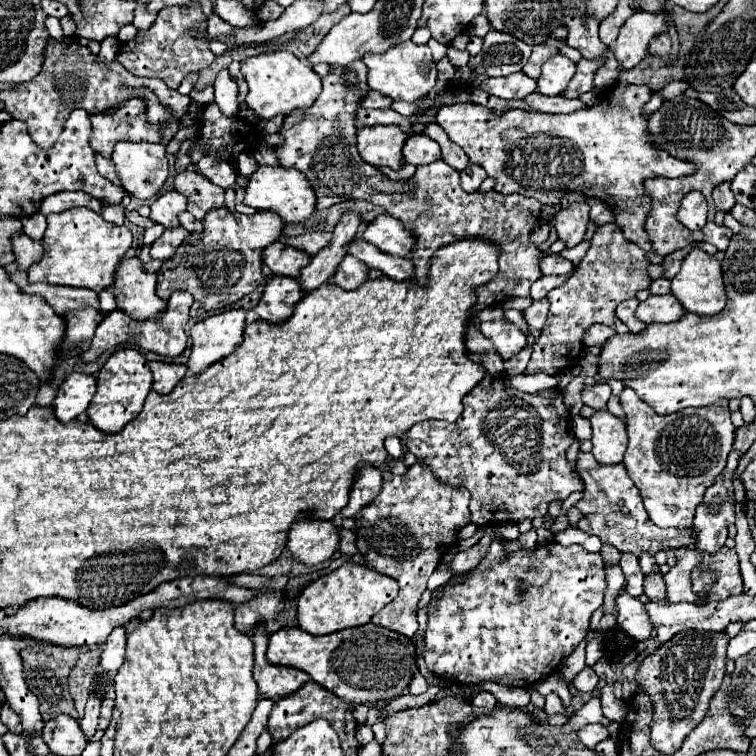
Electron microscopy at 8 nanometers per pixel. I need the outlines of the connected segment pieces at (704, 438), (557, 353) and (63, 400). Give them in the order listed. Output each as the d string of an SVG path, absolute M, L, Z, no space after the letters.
M624 388L620 404L626 412L630 436L624 466L640 490L650 520L660 528L690 528L696 506L702 502L706 488L726 466L726 456L732 448L736 428L730 420L728 402L660 416L652 406L642 402L634 390Z
M604 224L598 226L590 250L586 252L582 262L574 268L570 278L548 292L550 312L548 320L542 328L540 338L536 340L532 348L532 358L528 362L526 374L534 372L546 372L546 374L558 374L562 368L572 368L578 354L582 352L582 336L592 324L606 324L610 326L616 318L614 310L622 300L634 298L638 290L650 286L650 276L646 272L646 252L638 248L636 244L628 242L622 234L622 230L616 224Z
M78 372L68 374L66 380L60 384L58 396L52 402L56 418L62 422L74 420L88 408L90 400L94 398L94 392L96 392L96 376Z

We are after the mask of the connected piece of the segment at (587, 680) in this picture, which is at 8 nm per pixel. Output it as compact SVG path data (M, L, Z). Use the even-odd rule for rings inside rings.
M586 666L582 672L578 672L576 676L574 676L574 682L572 682L580 692L592 692L592 690L596 690L596 684L598 684L598 676L596 676L596 672L590 668L590 666Z

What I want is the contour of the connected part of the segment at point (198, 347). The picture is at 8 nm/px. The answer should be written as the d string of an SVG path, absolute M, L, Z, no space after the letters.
M232 308L196 322L190 330L192 338L192 354L188 360L190 372L200 374L210 364L232 354L242 342L244 324L246 324L244 308Z

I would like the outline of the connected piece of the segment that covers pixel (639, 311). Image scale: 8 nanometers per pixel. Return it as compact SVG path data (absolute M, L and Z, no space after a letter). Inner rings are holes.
M672 294L650 296L644 302L640 302L636 308L636 316L646 324L650 324L650 322L670 324L674 320L680 320L682 314L684 314L684 310Z

